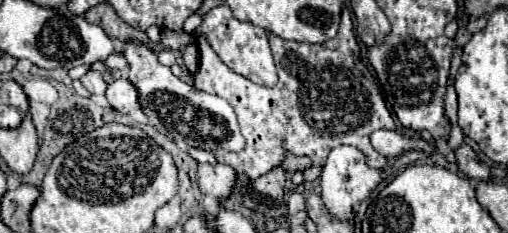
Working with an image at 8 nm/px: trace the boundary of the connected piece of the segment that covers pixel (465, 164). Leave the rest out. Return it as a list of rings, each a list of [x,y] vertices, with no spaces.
[[[460,145],[456,149],[456,165],[458,169],[472,181],[490,181],[492,179],[492,169],[478,159],[472,147]]]

